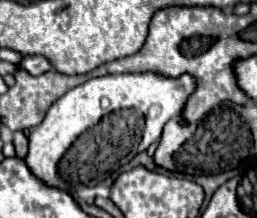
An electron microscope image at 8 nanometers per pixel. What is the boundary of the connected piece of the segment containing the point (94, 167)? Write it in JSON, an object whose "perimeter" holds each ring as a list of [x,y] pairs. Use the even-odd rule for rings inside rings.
{"perimeter":[[[118,73],[90,79],[62,95],[44,121],[30,131],[26,165],[36,179],[54,189],[74,191],[78,185],[102,183],[160,139],[164,123],[180,115],[192,91],[190,75],[166,79],[156,73]],[[104,117],[110,125],[100,125]],[[112,121],[118,121],[118,127]]]}

